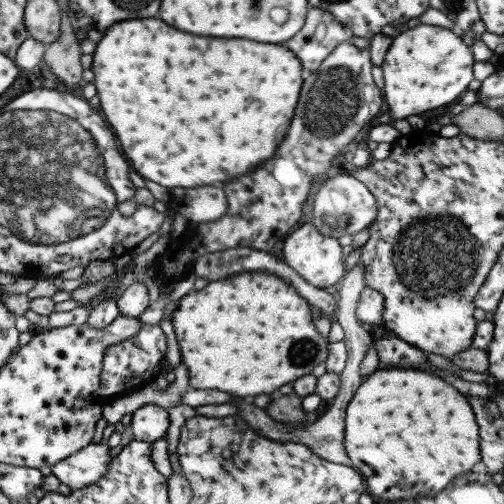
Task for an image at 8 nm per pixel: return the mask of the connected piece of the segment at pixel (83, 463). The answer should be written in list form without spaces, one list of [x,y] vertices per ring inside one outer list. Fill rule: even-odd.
[[[102,443],[86,444],[65,460],[59,460],[51,466],[51,474],[71,491],[83,488],[89,483],[93,484],[107,471],[111,460],[109,449],[108,445]]]

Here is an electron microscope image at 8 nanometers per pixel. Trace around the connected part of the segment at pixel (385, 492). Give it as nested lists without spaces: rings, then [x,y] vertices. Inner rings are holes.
[[[375,370],[369,374],[344,412],[343,446],[346,456],[365,478],[367,492],[386,501],[431,498],[447,486],[447,482],[473,468],[479,462],[479,436],[473,412],[467,400],[443,380],[417,370]]]

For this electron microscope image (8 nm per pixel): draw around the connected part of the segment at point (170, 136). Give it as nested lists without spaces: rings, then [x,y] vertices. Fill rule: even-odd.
[[[145,18],[145,20],[123,20],[117,24],[111,24],[111,28],[106,28],[99,42],[95,45],[92,52],[92,63],[90,70],[95,76],[93,84],[99,99],[99,112],[103,112],[104,120],[107,120],[115,132],[117,142],[121,150],[125,152],[125,158],[131,162],[133,170],[143,176],[145,180],[151,180],[155,184],[161,184],[165,188],[191,188],[191,186],[205,186],[213,182],[223,182],[231,180],[239,174],[251,172],[257,164],[267,160],[281,138],[287,134],[289,118],[291,112],[297,104],[299,96],[299,86],[301,86],[301,76],[299,76],[299,60],[289,52],[283,50],[283,46],[277,44],[257,44],[251,40],[235,40],[235,38],[201,38],[201,36],[191,36],[185,32],[179,32],[175,28],[169,28],[161,20]]]

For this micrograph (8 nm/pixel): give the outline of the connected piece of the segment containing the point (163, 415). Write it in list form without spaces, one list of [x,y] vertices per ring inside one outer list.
[[[147,404],[130,414],[129,426],[133,433],[132,440],[150,443],[165,435],[169,419],[165,408]]]

